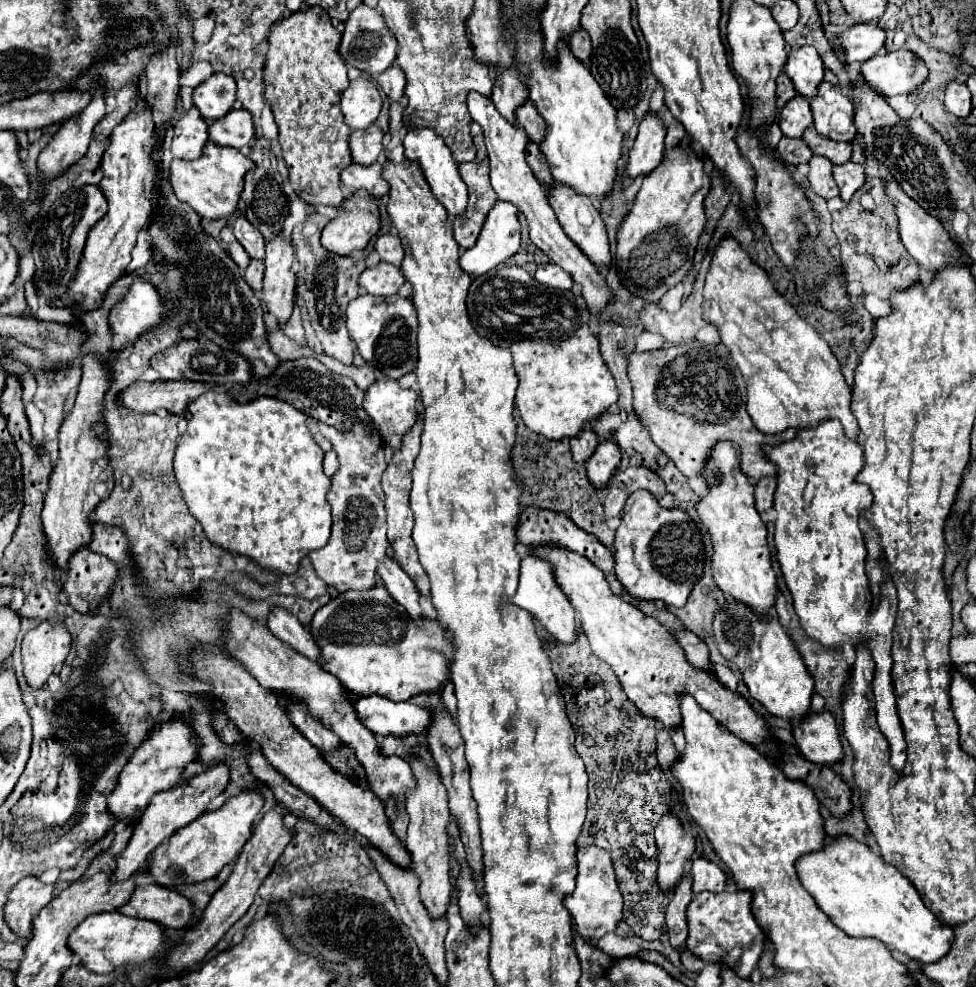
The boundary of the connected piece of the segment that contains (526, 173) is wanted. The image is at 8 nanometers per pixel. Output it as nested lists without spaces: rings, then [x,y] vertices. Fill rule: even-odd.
[[[480,93],[468,95],[468,109],[470,109],[472,119],[484,129],[484,143],[488,147],[488,157],[490,157],[490,181],[492,181],[496,195],[504,197],[504,201],[512,201],[526,215],[532,243],[540,251],[544,251],[550,257],[550,261],[554,261],[556,265],[560,265],[564,271],[568,271],[572,275],[574,283],[580,285],[580,289],[582,289],[582,297],[586,299],[588,309],[596,311],[596,315],[598,315],[606,305],[610,305],[614,301],[614,291],[606,285],[604,275],[598,273],[596,265],[592,265],[592,261],[588,261],[588,257],[580,251],[580,247],[574,241],[570,241],[566,237],[566,233],[562,231],[562,225],[558,223],[556,213],[552,211],[552,207],[548,203],[548,195],[546,195],[544,187],[536,181],[530,165],[524,159],[528,135],[518,125],[506,121],[496,111],[492,101],[488,101],[488,97],[484,97]]]

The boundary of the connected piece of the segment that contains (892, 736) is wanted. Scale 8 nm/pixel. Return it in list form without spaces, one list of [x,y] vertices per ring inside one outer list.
[[[876,689],[878,697],[886,697],[884,701],[880,701],[876,705],[876,713],[878,713],[878,725],[882,729],[882,733],[886,735],[890,747],[892,747],[892,765],[896,771],[900,771],[906,763],[906,755],[904,755],[904,733],[902,733],[902,725],[898,721],[898,713],[896,713],[896,705],[894,705],[894,693],[886,691],[886,689]]]

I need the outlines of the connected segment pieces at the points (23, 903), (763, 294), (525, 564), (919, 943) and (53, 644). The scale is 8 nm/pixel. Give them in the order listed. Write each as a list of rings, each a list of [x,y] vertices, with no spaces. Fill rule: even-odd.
[[[24,877],[10,889],[4,919],[18,937],[30,939],[32,921],[52,901],[52,891],[54,885],[42,883],[38,877]]]
[[[724,237],[714,251],[710,271],[704,285],[704,319],[712,323],[730,349],[732,359],[748,381],[748,413],[762,433],[780,433],[788,427],[816,427],[826,419],[840,419],[850,439],[858,437],[858,421],[850,411],[850,387],[840,373],[840,363],[830,351],[822,335],[808,325],[796,309],[774,289],[770,277],[758,267],[750,255],[732,237]]]
[[[532,551],[522,559],[520,563],[520,585],[514,595],[514,601],[518,607],[530,611],[558,641],[562,643],[574,643],[576,641],[576,613],[560,585],[556,583],[554,569],[550,561],[540,559]]]
[[[838,837],[824,851],[800,857],[798,877],[836,927],[850,937],[874,937],[922,965],[942,959],[954,941],[954,929],[938,921],[922,903],[914,885],[882,857],[852,837]]]
[[[48,621],[26,633],[22,639],[22,665],[32,689],[44,687],[46,679],[64,663],[70,641],[70,631],[64,625],[48,625]]]

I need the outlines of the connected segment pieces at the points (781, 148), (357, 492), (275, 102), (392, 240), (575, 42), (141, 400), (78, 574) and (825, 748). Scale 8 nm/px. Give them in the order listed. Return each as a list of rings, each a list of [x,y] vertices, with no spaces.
[[[782,137],[778,147],[776,147],[778,155],[790,163],[790,165],[798,165],[798,163],[808,163],[812,159],[812,151],[808,149],[808,145],[804,145],[802,139],[788,139]]]
[[[372,421],[354,423],[348,431],[340,431],[324,423],[318,425],[320,433],[332,441],[340,467],[332,477],[332,487],[328,493],[328,503],[332,507],[330,541],[324,549],[310,551],[308,557],[316,575],[324,579],[326,585],[336,587],[338,591],[370,589],[376,585],[376,567],[388,557],[390,547],[386,539],[384,493],[380,487],[380,477],[386,469],[386,445],[380,429]]]
[[[312,7],[274,25],[268,45],[264,99],[272,107],[278,125],[278,143],[290,171],[290,185],[310,205],[340,207],[344,201],[340,173],[352,163],[348,147],[350,129],[340,111],[340,95],[350,83],[338,53],[340,33],[324,9]]]
[[[386,233],[386,235],[380,235],[376,239],[376,245],[374,249],[378,251],[380,259],[386,261],[386,263],[392,263],[396,267],[402,265],[402,259],[404,259],[404,247],[402,247],[402,241],[398,235],[392,235],[392,233]]]
[[[580,29],[580,31],[576,31],[576,33],[572,35],[572,41],[570,41],[570,51],[572,51],[572,55],[574,55],[578,61],[582,61],[584,65],[588,65],[588,63],[590,63],[592,43],[590,43],[588,33],[584,33],[584,29]]]
[[[136,381],[120,395],[120,399],[126,409],[138,413],[156,413],[160,409],[170,413],[186,413],[188,401],[202,395],[204,391],[206,387],[194,381]]]
[[[84,547],[68,561],[68,573],[64,581],[68,603],[80,613],[94,613],[112,593],[116,579],[116,565],[108,557]]]
[[[828,711],[810,713],[800,725],[794,727],[794,739],[800,753],[816,765],[832,767],[844,757],[834,717]]]

